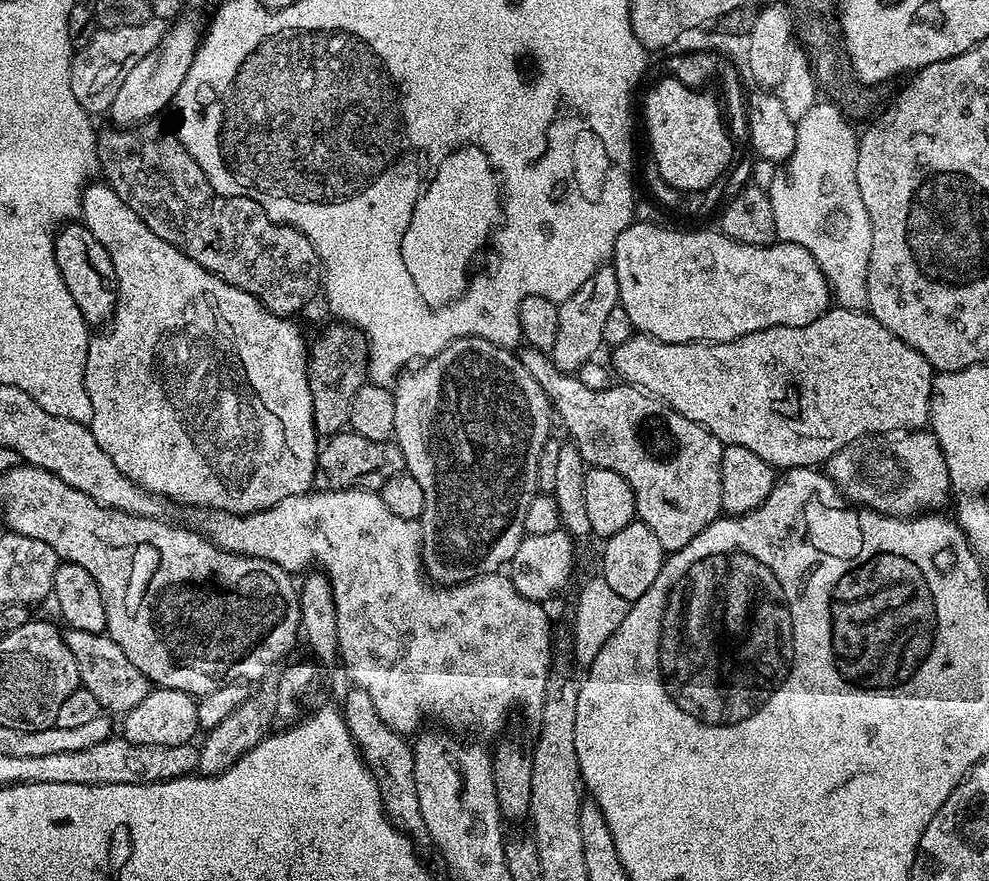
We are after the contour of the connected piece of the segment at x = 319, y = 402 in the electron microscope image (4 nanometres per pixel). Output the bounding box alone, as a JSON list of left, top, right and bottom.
[308,322,368,438]

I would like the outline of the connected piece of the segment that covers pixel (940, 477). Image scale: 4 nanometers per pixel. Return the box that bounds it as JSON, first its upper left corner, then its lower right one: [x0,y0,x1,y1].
[826,430,952,518]

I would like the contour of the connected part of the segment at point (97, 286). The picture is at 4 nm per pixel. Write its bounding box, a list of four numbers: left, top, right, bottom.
[54,222,116,326]

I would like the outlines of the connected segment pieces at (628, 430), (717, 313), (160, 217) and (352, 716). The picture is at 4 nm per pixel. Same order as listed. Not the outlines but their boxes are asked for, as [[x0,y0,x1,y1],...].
[[518,346,725,553],[611,222,833,344],[96,118,322,318],[342,686,428,841]]

